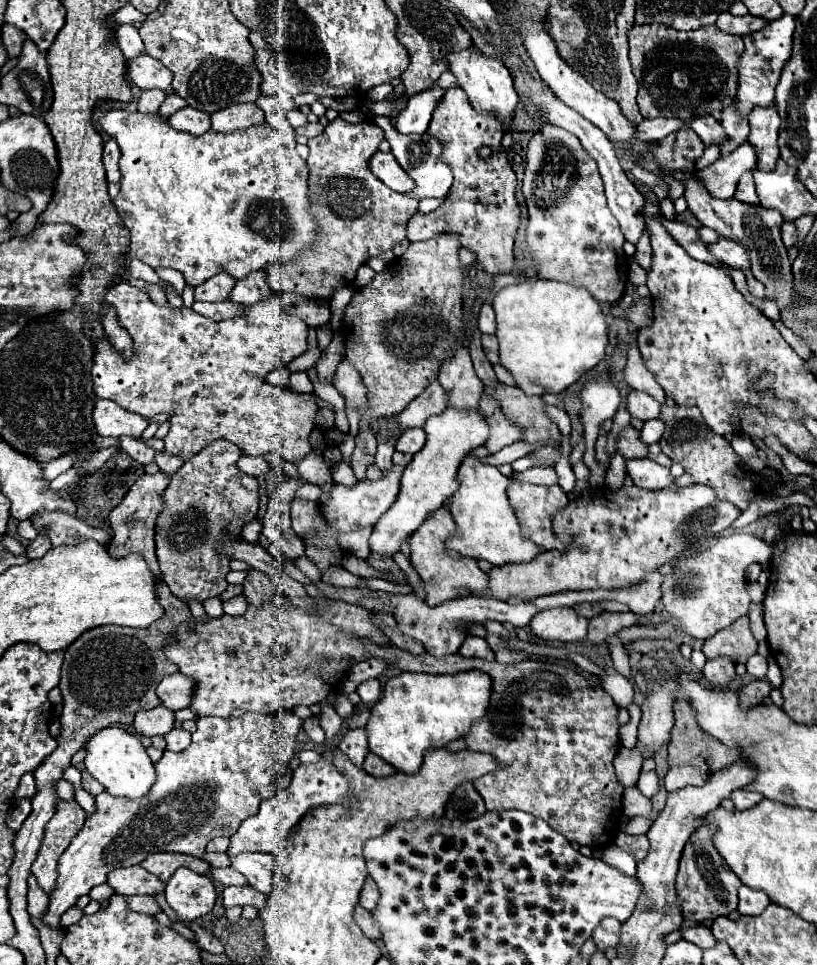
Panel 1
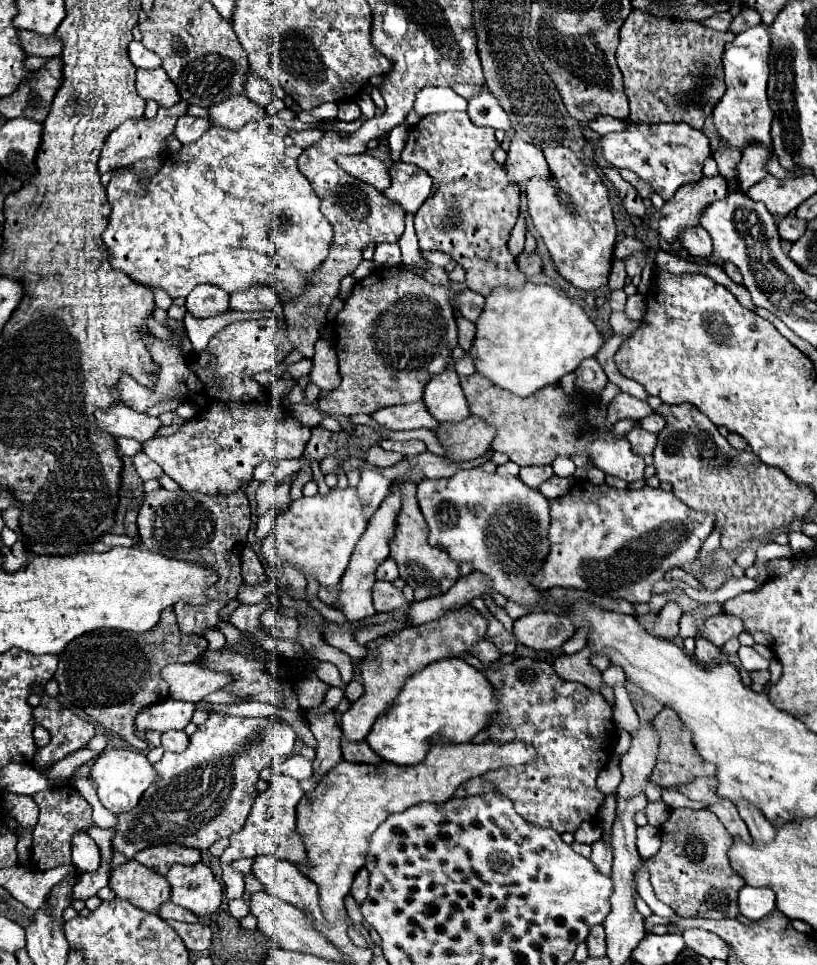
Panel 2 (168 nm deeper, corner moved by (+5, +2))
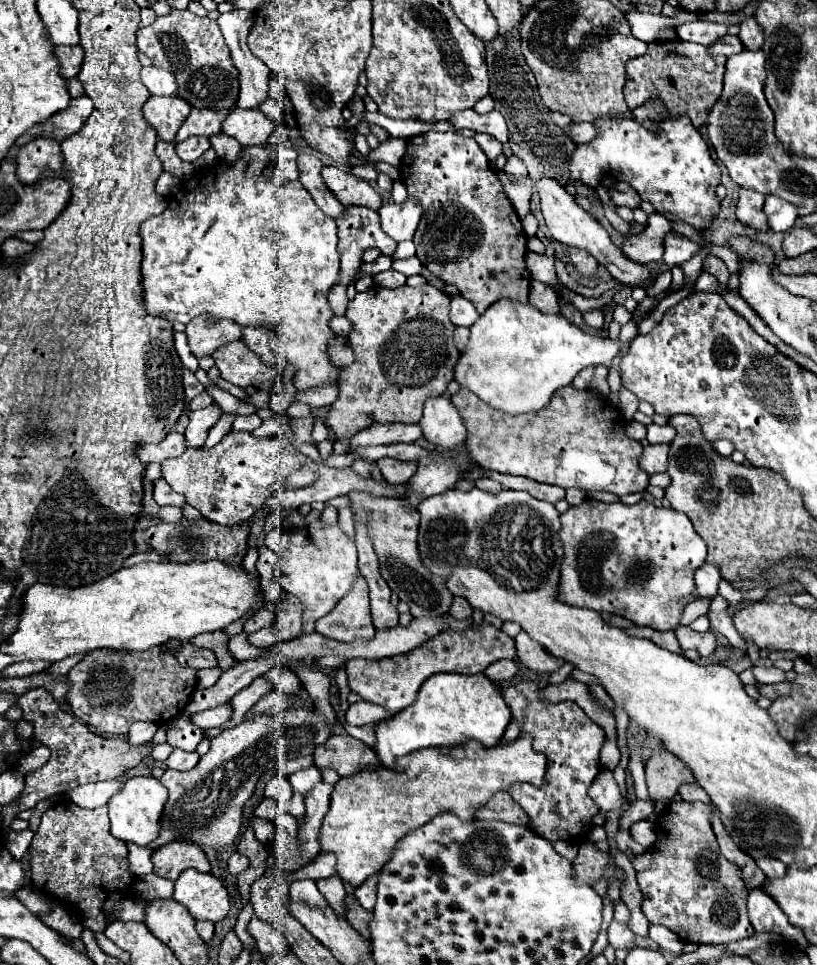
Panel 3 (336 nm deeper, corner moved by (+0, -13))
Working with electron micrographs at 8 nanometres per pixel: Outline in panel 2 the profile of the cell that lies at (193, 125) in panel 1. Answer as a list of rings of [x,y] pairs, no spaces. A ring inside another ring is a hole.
[[[180,116],[178,124],[174,128],[174,136],[182,142],[182,144],[190,144],[196,142],[206,130],[210,128],[210,122],[204,118],[194,118],[194,116]]]

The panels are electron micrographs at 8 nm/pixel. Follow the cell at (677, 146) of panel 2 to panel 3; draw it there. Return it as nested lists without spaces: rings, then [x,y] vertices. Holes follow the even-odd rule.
[[[639,107],[637,111],[631,111],[631,115],[605,115],[601,123],[595,123],[599,129],[597,139],[591,143],[579,145],[577,151],[571,157],[571,179],[583,181],[589,187],[597,187],[601,183],[601,175],[609,175],[615,181],[629,183],[643,201],[649,201],[657,213],[665,215],[669,221],[687,221],[695,229],[703,231],[705,223],[713,219],[713,215],[719,215],[719,197],[715,195],[715,187],[721,181],[721,171],[717,163],[711,159],[709,147],[703,141],[701,133],[689,123],[689,119],[665,119],[661,121],[661,127],[653,131],[653,121],[661,115],[661,107]]]

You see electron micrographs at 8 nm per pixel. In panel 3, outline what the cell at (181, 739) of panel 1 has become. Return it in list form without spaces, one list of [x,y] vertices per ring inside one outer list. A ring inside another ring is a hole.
[[[173,749],[173,753],[171,753],[169,759],[165,761],[165,765],[171,767],[171,769],[181,769],[181,771],[185,771],[185,769],[193,769],[193,767],[197,765],[197,761],[199,761],[199,753],[197,753],[197,751],[187,753],[187,751],[183,751],[183,749]]]

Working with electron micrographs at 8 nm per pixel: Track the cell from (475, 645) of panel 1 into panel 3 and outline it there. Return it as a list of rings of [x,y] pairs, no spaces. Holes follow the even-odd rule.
[[[501,659],[501,661],[495,661],[493,665],[489,665],[483,673],[485,673],[493,683],[497,683],[497,681],[509,681],[509,679],[513,679],[513,677],[517,675],[517,669],[519,669],[519,665],[517,665],[515,661],[511,661],[511,659]]]

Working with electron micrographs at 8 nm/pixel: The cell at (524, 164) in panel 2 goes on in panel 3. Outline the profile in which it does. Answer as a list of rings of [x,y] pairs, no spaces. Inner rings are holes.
[[[499,171],[497,173],[499,179],[501,179],[501,185],[503,185],[503,191],[507,195],[507,199],[511,201],[511,205],[515,207],[517,215],[523,219],[527,213],[529,213],[529,199],[531,199],[531,193],[537,191],[539,197],[541,197],[541,211],[543,211],[543,217],[545,217],[545,223],[551,231],[551,237],[557,239],[559,243],[567,243],[567,245],[577,245],[585,251],[589,251],[595,259],[599,259],[601,265],[605,265],[609,269],[609,273],[621,281],[621,283],[627,283],[627,285],[637,285],[649,277],[655,277],[655,273],[647,267],[647,265],[639,265],[639,263],[633,263],[629,261],[625,255],[621,255],[621,249],[613,245],[613,241],[609,239],[609,233],[599,225],[599,221],[595,221],[589,213],[585,213],[581,207],[575,205],[575,199],[573,195],[569,195],[565,191],[565,187],[549,177],[541,177],[541,179],[531,179],[529,175],[525,177],[519,177],[515,181],[511,181],[511,175]]]

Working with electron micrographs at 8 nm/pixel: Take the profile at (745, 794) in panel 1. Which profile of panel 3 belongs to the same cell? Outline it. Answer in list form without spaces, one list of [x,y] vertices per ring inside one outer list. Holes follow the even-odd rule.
[[[759,857],[759,859],[757,859],[757,865],[759,865],[759,869],[761,869],[767,877],[781,877],[781,875],[785,875],[785,871],[787,871],[785,863],[781,863],[781,861],[773,859],[773,857]]]

